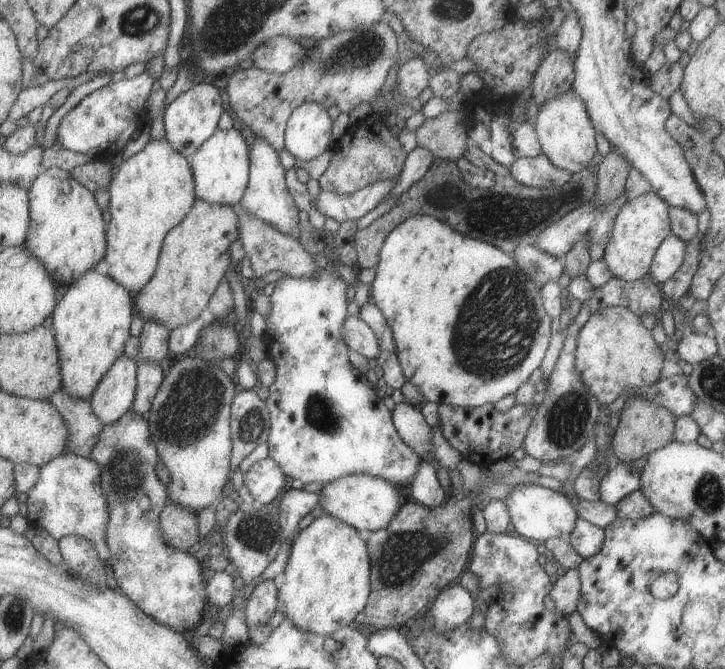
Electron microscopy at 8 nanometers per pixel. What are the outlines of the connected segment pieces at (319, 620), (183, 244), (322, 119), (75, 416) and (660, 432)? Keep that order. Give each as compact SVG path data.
M322 513L297 534L288 552L289 557L283 572L285 580L277 594L277 609L283 616L287 616L299 630L317 635L329 635L343 626L353 625L355 616L365 607L370 592L371 566L364 535L345 522Z
M196 198L187 215L165 234L157 267L135 298L135 308L143 320L153 319L169 330L192 322L206 309L215 288L232 264L229 248L239 239L238 225L238 215L231 206Z
M318 103L299 104L284 129L284 148L294 159L309 161L330 148L332 121L327 109Z
M60 388L49 394L45 401L56 409L66 423L68 444L63 453L89 457L103 424L92 414L88 400L70 396Z
M641 396L627 398L621 410L617 428L612 432L610 444L621 463L631 463L642 456L666 446L673 440L674 418L666 409L656 406Z

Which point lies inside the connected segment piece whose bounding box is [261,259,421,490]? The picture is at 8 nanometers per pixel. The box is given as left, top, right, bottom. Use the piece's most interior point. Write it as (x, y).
(326, 422)

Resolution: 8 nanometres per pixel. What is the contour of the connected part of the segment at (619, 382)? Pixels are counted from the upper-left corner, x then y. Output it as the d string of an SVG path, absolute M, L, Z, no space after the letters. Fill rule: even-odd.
M611 307L594 313L579 330L575 350L575 373L583 385L593 394L596 402L602 408L607 408L626 390L650 386L659 380L662 363L666 354L662 354L649 330L646 330L640 318L624 307Z

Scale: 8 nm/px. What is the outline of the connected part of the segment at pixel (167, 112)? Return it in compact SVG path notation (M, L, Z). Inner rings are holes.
M212 84L192 85L183 94L179 94L175 100L169 102L162 112L163 127L165 128L164 138L173 150L189 160L200 144L217 129L221 112L224 112L224 108L216 86Z

